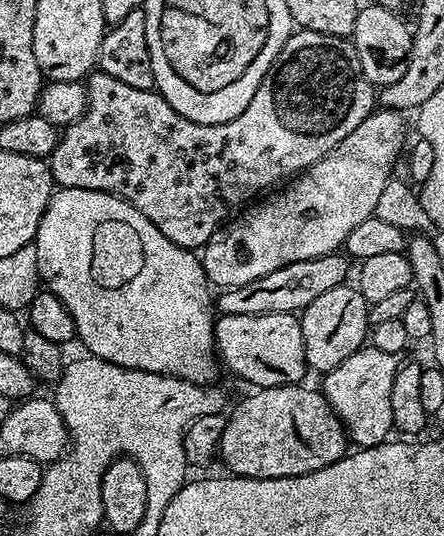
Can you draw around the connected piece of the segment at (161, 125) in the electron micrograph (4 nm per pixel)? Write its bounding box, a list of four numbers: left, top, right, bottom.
[49,28,377,248]

